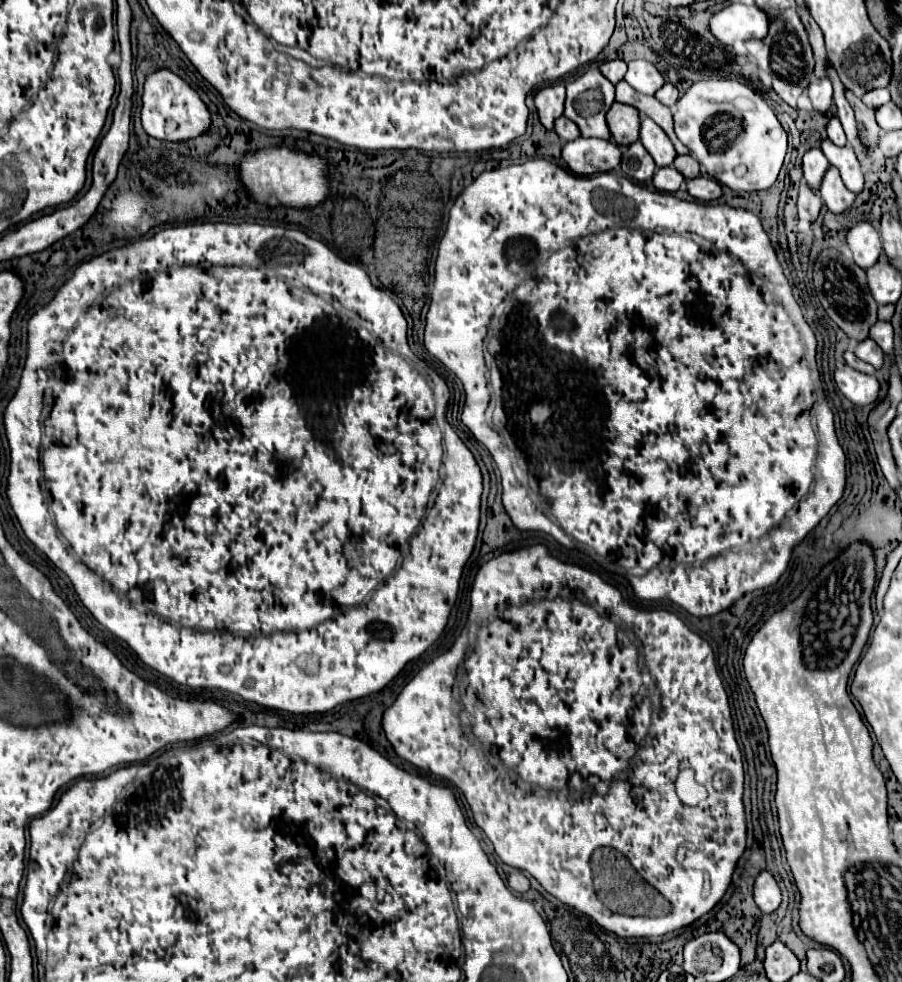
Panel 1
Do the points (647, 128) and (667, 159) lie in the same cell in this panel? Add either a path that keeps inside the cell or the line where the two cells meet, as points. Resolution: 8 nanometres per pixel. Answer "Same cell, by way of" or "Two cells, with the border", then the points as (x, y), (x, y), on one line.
Same cell, by way of (658, 151)

